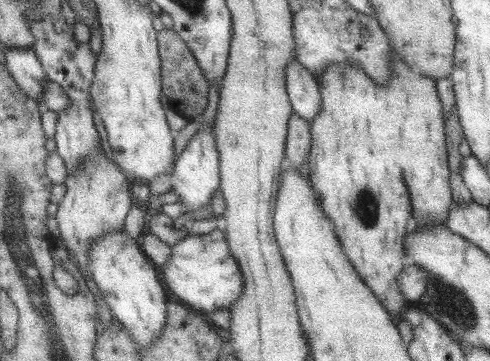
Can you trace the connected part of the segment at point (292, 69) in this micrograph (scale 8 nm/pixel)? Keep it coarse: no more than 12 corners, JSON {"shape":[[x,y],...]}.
{"shape":[[295,57],[286,70],[293,113],[308,123],[322,109],[322,85]]}

